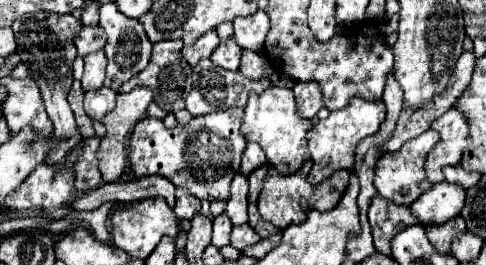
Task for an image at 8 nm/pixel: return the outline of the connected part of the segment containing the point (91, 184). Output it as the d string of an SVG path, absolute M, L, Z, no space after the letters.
M92 137L92 139L84 139L84 153L82 157L76 161L74 165L74 171L76 171L76 189L78 191L92 191L96 189L100 183L102 183L102 177L100 177L100 169L98 169L98 145L100 145L100 139L98 137Z

